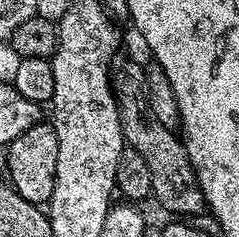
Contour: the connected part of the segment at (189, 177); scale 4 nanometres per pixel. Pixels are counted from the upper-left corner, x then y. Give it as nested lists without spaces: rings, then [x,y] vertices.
[[[115,58],[112,64],[112,86],[118,98],[118,111],[122,114],[122,137],[126,147],[131,147],[144,157],[151,174],[153,198],[158,198],[162,207],[175,211],[178,217],[194,217],[207,210],[206,199],[198,184],[192,161],[186,152],[185,142],[175,132],[164,129],[156,121],[150,102],[146,96],[146,73],[143,64],[133,63],[130,59]]]

